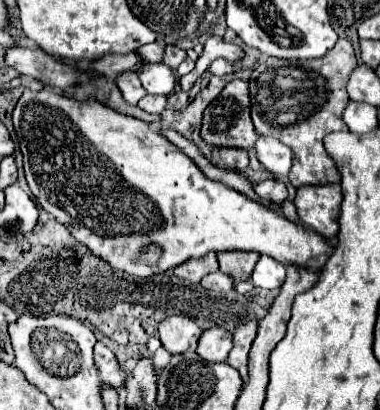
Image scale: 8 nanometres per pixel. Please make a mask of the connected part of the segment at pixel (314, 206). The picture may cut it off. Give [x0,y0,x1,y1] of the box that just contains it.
[295,185,341,239]

